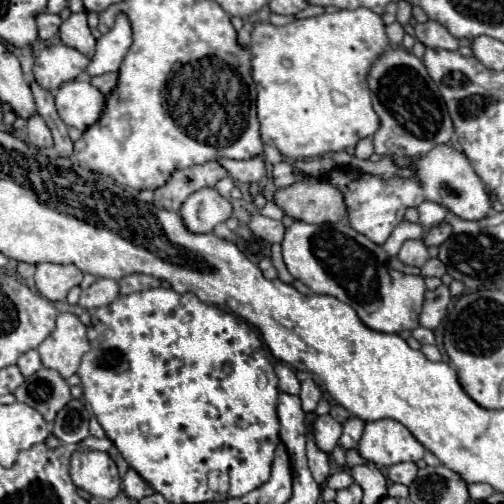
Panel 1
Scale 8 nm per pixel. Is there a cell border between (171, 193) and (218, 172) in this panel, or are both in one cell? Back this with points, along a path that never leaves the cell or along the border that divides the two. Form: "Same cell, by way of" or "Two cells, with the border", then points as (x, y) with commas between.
Same cell, by way of (187, 190), (200, 177)

